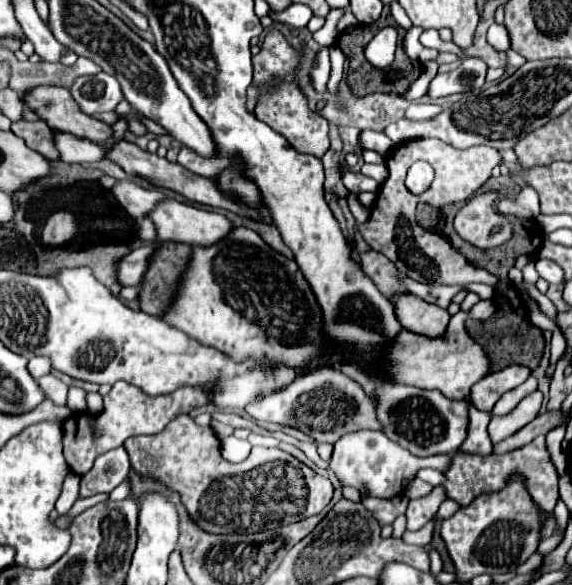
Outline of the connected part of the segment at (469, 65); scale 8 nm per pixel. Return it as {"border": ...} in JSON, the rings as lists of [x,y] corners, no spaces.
{"border":[[[467,57],[465,61],[461,61],[457,69],[449,73],[437,73],[435,79],[429,83],[427,95],[431,99],[437,99],[453,93],[481,89],[485,85],[485,71],[487,71],[487,65],[481,59]]]}

